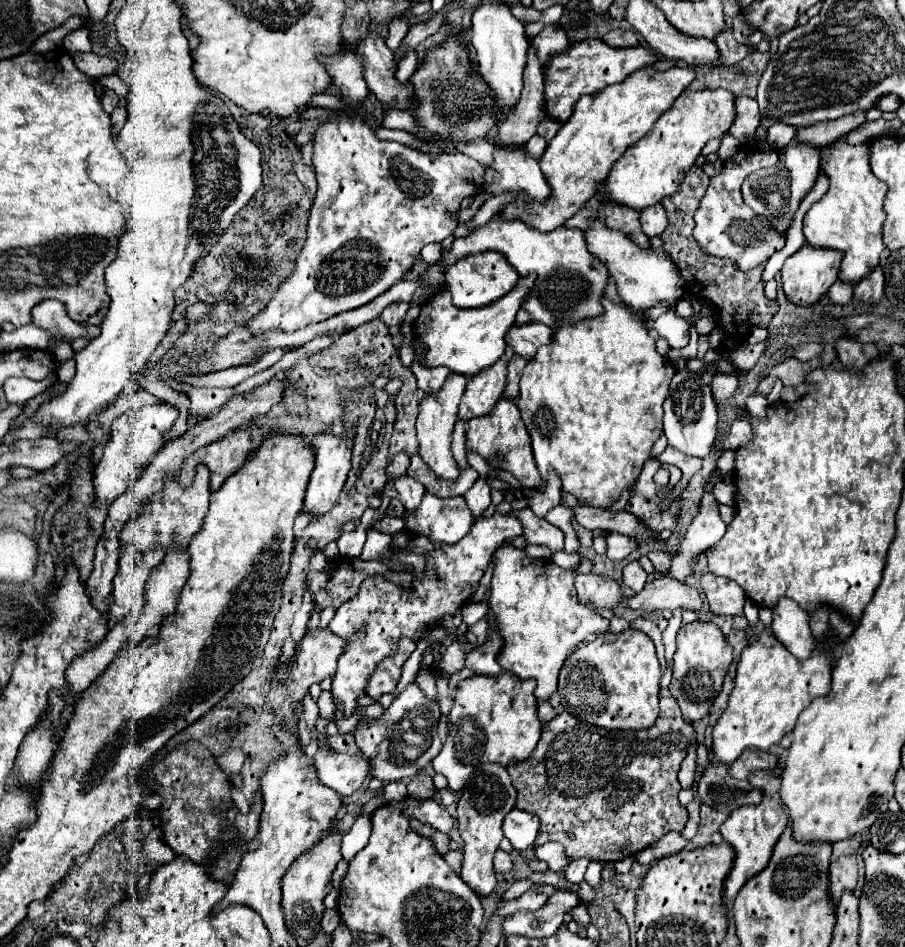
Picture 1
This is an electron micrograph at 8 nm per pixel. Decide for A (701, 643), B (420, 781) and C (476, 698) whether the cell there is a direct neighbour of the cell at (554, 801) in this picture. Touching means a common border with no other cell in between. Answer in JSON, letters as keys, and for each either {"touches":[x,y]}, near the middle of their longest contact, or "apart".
{"A":{"touches":[681,709]},"B":"apart","C":{"touches":[531,752]}}

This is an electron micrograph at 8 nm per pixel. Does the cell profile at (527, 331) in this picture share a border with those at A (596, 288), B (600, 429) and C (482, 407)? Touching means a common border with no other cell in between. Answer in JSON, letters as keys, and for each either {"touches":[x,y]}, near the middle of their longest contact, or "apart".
{"A":{"touches":[543,323]},"B":{"touches":[542,345]},"C":{"touches":[512,347]}}

